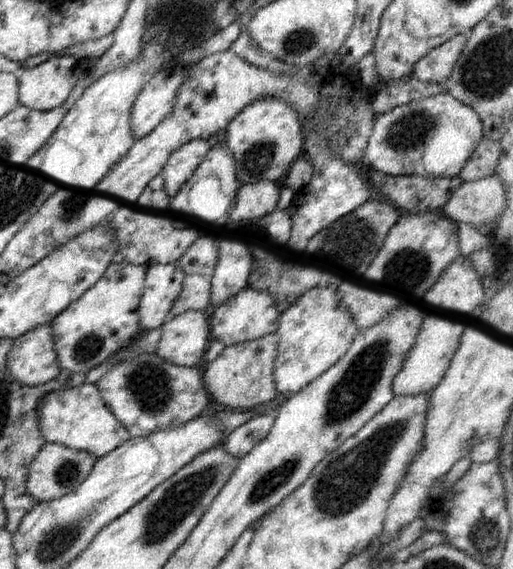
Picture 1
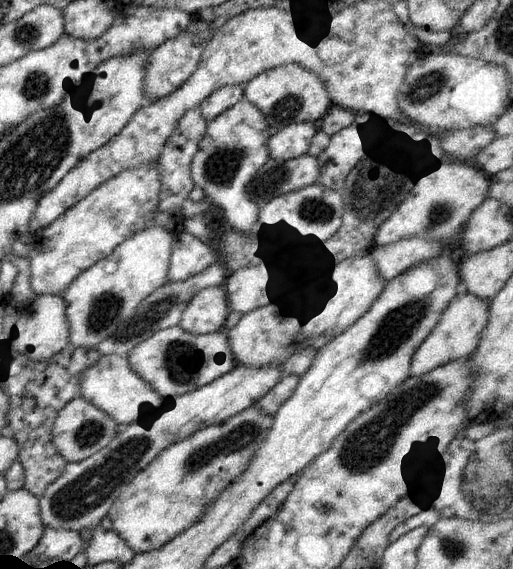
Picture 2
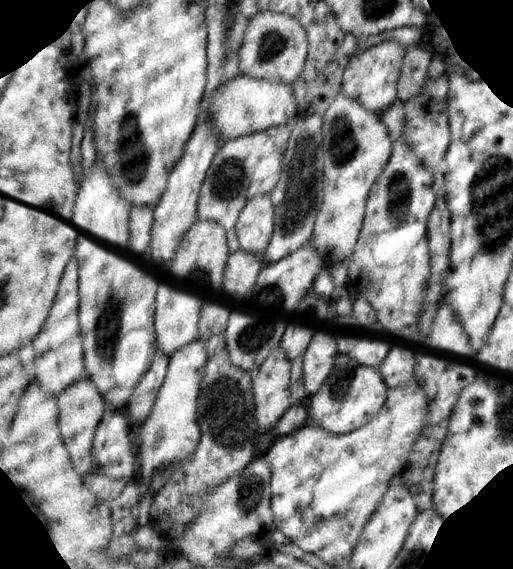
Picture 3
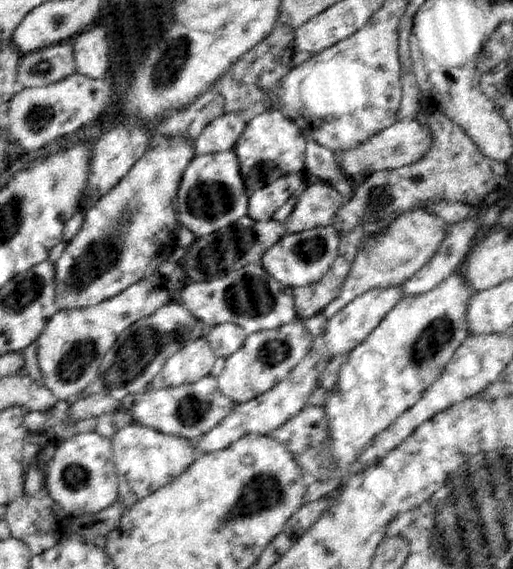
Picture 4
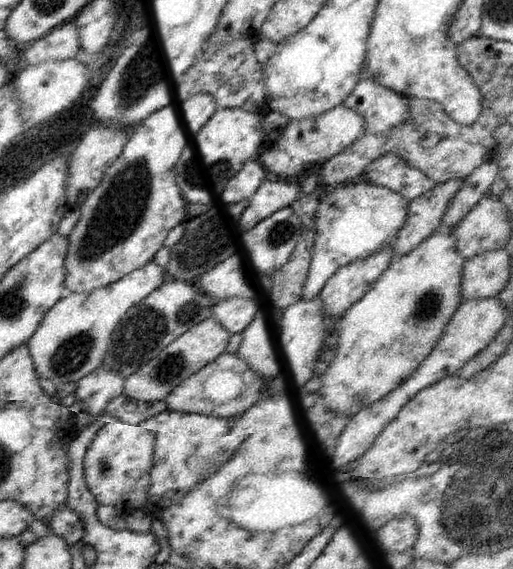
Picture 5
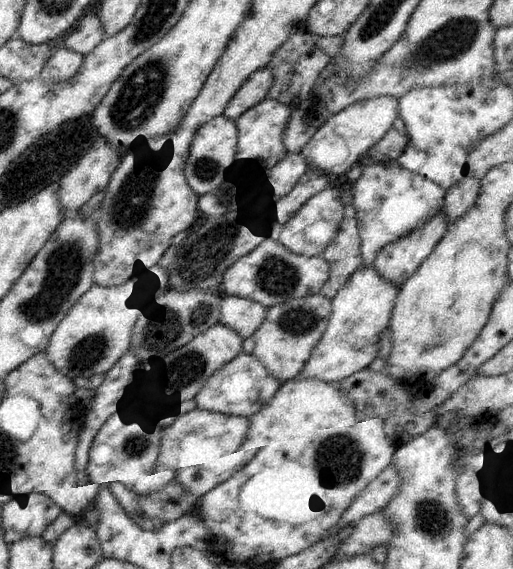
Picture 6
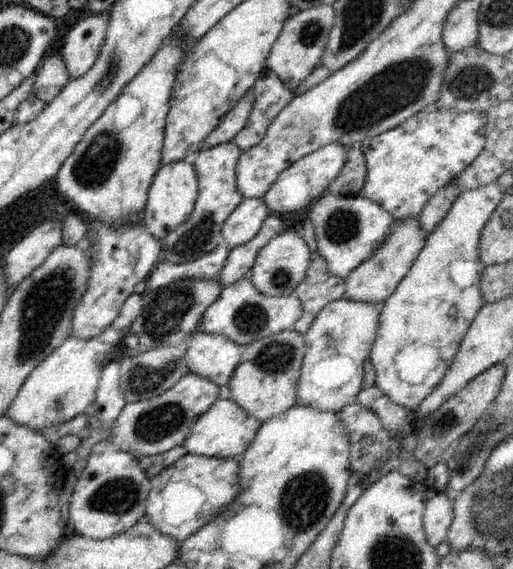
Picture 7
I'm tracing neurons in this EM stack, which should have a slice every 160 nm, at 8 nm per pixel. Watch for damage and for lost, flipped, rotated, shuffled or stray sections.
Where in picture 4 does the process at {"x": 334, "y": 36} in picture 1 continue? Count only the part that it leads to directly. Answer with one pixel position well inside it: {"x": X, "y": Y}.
{"x": 347, "y": 16}

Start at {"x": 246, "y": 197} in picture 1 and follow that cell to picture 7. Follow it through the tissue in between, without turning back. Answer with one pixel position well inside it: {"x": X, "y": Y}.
{"x": 243, "y": 225}

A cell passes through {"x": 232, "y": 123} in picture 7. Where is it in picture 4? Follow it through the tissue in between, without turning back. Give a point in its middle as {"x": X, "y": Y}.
{"x": 223, "y": 134}

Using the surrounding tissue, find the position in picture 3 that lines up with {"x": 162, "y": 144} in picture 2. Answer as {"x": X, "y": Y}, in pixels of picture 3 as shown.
{"x": 398, "y": 325}

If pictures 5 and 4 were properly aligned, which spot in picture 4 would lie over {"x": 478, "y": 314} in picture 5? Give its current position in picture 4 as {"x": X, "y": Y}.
{"x": 494, "y": 342}

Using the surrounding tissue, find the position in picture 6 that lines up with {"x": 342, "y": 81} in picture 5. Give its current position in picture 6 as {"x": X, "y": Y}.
{"x": 385, "y": 67}

